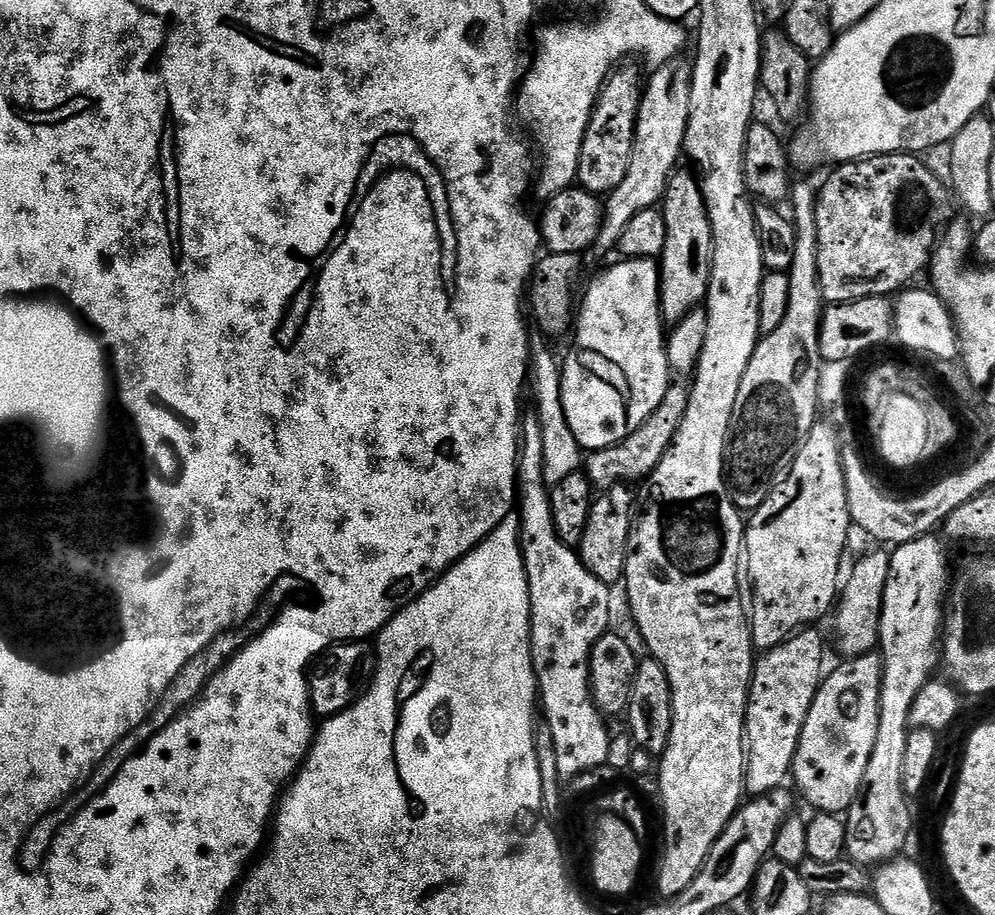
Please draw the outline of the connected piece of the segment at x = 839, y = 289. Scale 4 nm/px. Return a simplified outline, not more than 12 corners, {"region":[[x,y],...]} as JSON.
{"region":[[916,154],[841,163],[816,197],[829,305],[907,289],[954,209]]}

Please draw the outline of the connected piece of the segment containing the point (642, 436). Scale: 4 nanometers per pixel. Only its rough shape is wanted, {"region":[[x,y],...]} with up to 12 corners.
{"region":[[669,387],[623,444],[591,453],[593,489],[651,477],[686,414],[687,387]]}

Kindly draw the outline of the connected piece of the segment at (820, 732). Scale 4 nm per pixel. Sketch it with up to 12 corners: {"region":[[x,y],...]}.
{"region":[[876,652],[825,675],[791,779],[847,813],[878,738]]}

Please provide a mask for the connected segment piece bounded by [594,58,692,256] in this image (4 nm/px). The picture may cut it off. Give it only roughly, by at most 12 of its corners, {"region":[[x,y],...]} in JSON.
{"region":[[692,60],[642,88],[625,177],[603,201],[594,252],[664,199],[684,151]]}

